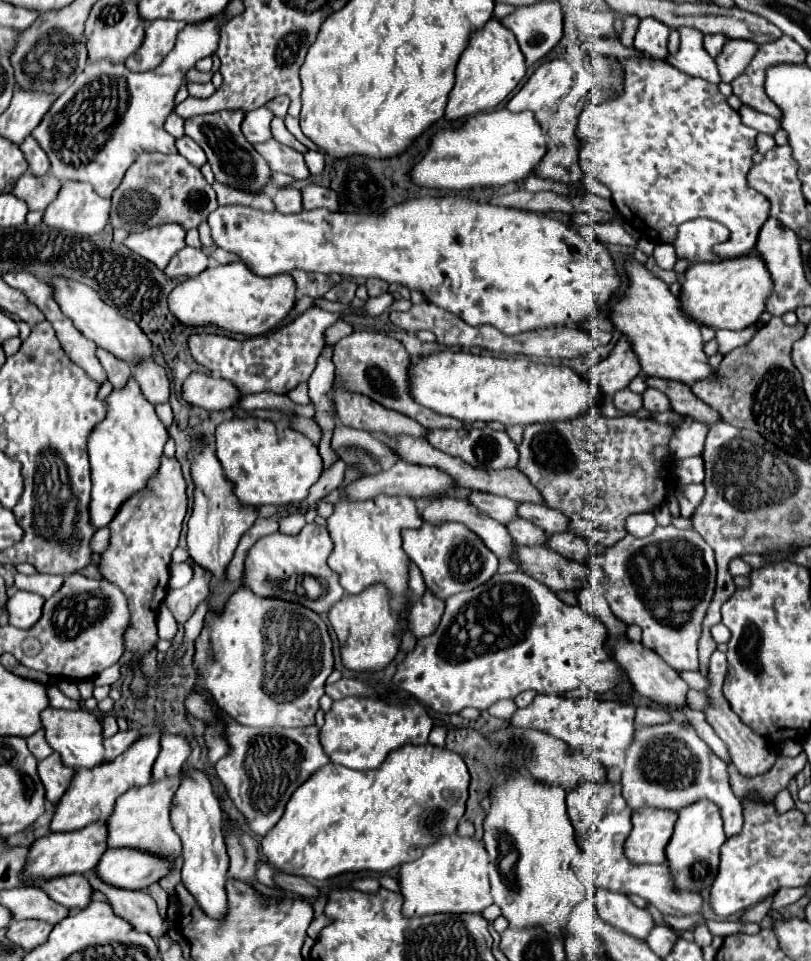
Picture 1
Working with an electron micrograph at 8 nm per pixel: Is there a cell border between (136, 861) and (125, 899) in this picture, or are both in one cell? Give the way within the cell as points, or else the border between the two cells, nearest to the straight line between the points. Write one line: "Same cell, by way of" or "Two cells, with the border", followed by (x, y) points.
Two cells, with the border (95, 871), (107, 884), (112, 884), (119, 888), (126, 888), (127, 890), (146, 891)

